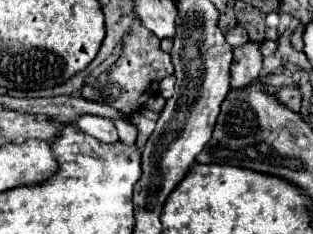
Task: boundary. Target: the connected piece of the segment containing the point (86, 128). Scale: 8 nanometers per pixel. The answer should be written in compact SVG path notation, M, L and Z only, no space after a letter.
M83 115L83 117L77 119L75 125L77 125L83 133L99 139L101 143L115 143L115 141L119 141L117 131L115 131L115 125L113 125L113 121L109 121L109 119L95 117L95 115Z

